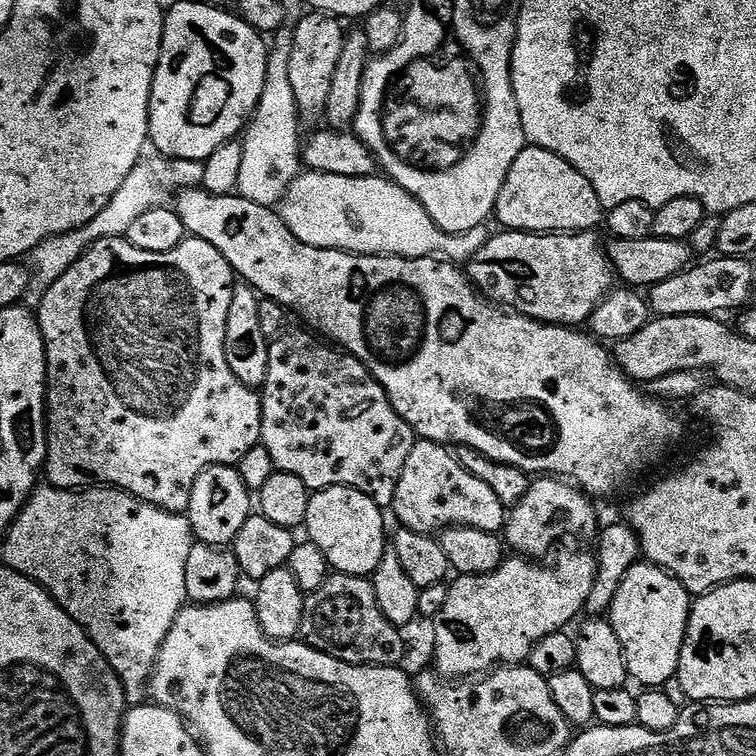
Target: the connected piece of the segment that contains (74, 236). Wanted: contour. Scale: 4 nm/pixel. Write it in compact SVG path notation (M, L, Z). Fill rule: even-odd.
M159 154L141 156L140 161L134 166L134 170L130 170L126 182L122 182L121 188L114 194L114 198L110 198L110 202L106 202L105 208L96 217L90 218L90 222L86 222L86 226L82 226L78 230L70 230L66 234L58 234L39 244L30 253L26 260L26 267L30 273L28 292L42 294L46 290L50 290L50 286L54 286L54 282L58 278L62 278L62 274L66 274L66 270L70 270L70 266L74 266L74 262L78 262L78 258L82 258L95 244L102 242L102 238L127 237L130 226L142 214L155 208L165 207L185 188L201 187L204 163L203 160L174 160Z

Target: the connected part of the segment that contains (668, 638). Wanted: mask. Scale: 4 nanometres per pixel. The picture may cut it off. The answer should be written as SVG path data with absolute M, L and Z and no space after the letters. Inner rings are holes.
M637 562L622 578L622 586L614 594L610 623L614 634L618 634L618 642L622 642L628 675L641 684L641 689L663 689L663 684L679 673L693 603L684 583L656 564Z

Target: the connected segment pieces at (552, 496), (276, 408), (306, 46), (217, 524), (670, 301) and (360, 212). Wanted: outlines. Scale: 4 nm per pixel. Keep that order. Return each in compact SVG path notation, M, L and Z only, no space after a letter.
M536 478L529 483L526 498L518 502L506 516L506 544L513 553L524 558L544 558L559 540L567 536L584 536L587 532L595 533L596 512L592 509L593 501L571 483L560 478Z
M285 331L277 339L273 339L269 346L269 370L267 371L265 384L262 387L262 430L260 431L260 443L266 450L270 450L270 458L274 466L286 474L294 474L306 482L309 490L319 490L321 488L353 488L359 492L364 492L381 510L388 510L392 507L394 490L398 486L398 478L402 478L402 470L406 466L406 458L410 458L410 450L416 445L417 435L412 431L412 427L402 419L398 410L390 402L386 390L368 372L368 367L358 358L354 358L346 351L323 339L317 338L311 331L304 332Z
M317 11L308 15L312 16L302 17L294 27L290 50L291 89L294 90L300 119L305 125L324 120L326 102L330 99L330 82L334 78L334 69L338 66L346 35L345 25L337 17Z
M217 466L206 469L194 482L186 515L192 527L192 535L199 543L223 548L235 541L238 530L246 526L253 512L254 496L242 482L239 467Z
M729 256L715 259L705 264L693 263L674 278L652 285L646 296L651 311L656 316L716 316L731 308L743 309L752 296L752 268L748 265L751 263Z
M305 171L296 177L288 189L282 208L284 221L289 226L296 226L307 214L308 196L312 199L310 243L316 248L336 248L339 252L354 252L357 256L441 256L449 262L468 262L478 250L488 245L488 224L479 224L474 226L474 230L465 232L444 232L434 222L434 218L426 214L422 202L380 174L342 178L338 174Z

